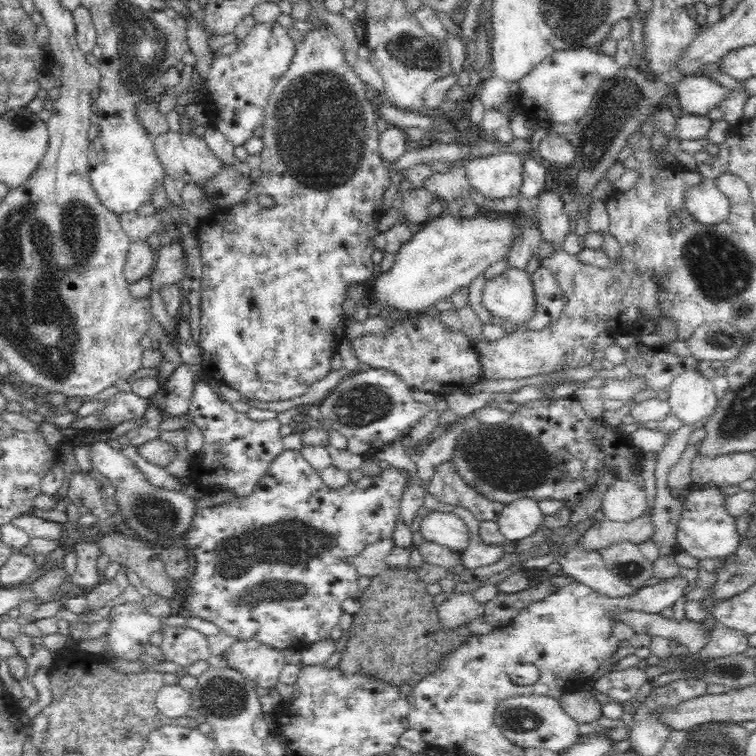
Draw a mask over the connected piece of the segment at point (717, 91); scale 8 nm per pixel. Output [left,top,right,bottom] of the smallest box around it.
[671,75,727,116]

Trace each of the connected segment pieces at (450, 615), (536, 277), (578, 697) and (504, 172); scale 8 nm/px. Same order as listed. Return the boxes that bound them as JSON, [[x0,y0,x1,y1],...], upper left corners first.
[[436,591,487,631],[520,266,565,330],[559,688,602,725],[465,152,523,198]]

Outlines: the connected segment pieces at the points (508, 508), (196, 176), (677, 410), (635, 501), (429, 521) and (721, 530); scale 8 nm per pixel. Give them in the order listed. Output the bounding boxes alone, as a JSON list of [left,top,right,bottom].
[[497,498,544,542],[152,131,223,185],[665,370,719,425],[602,478,647,522],[420,512,470,553],[675,485,739,559]]

